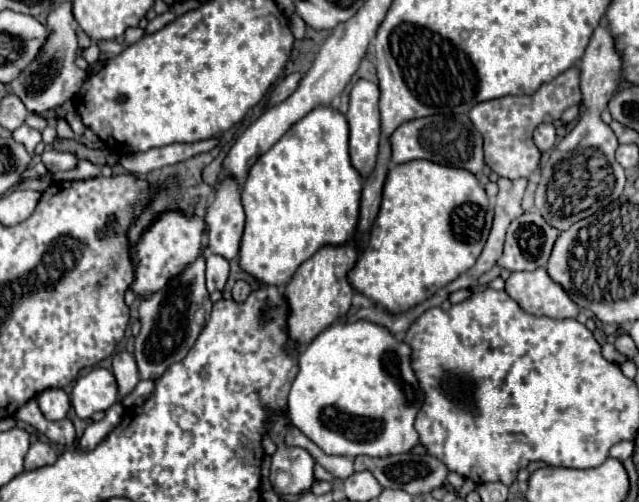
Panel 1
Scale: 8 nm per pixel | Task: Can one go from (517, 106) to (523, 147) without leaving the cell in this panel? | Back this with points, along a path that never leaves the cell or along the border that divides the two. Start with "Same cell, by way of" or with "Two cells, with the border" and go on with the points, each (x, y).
Same cell, by way of (515, 117), (520, 131)

